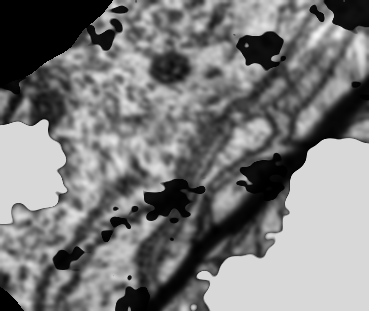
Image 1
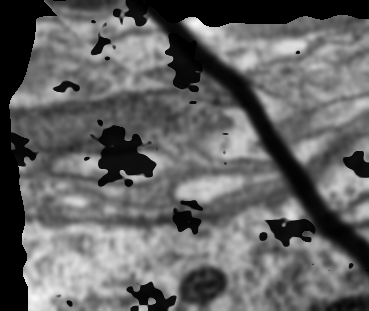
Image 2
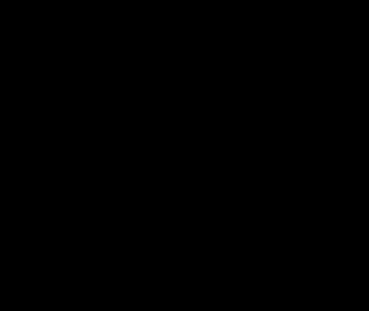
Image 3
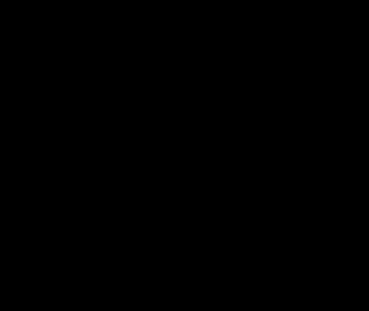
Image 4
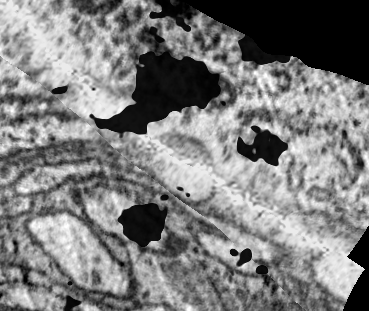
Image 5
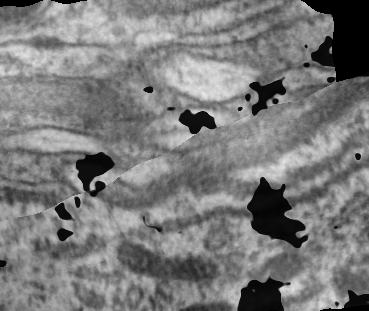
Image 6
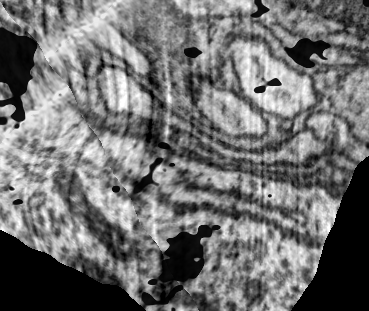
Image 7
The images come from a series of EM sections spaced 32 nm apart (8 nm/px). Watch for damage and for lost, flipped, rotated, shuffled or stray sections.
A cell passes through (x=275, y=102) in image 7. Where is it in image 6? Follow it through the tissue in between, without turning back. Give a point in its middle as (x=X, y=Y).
(x=212, y=82)

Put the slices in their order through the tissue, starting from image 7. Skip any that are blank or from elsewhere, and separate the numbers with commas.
7, 6, 5, 2, 1

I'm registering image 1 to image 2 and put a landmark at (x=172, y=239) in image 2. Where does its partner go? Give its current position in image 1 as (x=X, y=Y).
(x=228, y=86)

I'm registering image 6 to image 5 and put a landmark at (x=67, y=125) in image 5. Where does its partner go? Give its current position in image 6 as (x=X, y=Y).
(x=302, y=160)

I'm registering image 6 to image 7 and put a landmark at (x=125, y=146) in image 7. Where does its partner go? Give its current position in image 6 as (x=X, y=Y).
(x=175, y=207)

